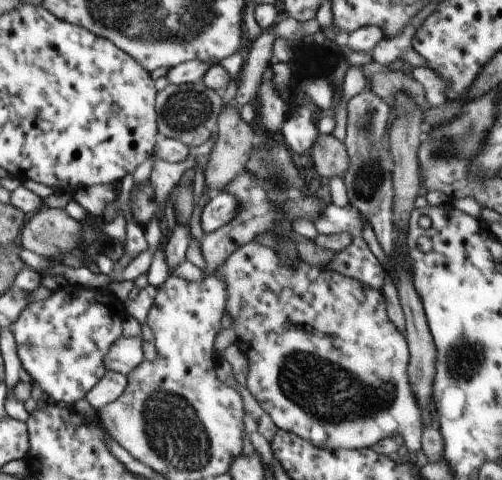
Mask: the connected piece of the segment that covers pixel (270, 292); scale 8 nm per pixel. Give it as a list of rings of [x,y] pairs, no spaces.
[[[257,240],[245,243],[234,250],[226,261],[217,267],[214,273],[220,281],[225,282],[227,298],[225,311],[232,318],[234,333],[237,342],[247,355],[249,371],[247,375],[247,388],[277,425],[278,429],[299,435],[303,440],[309,441],[317,448],[344,448],[359,450],[371,448],[381,439],[394,436],[404,437],[404,443],[408,445],[408,453],[415,455],[421,449],[421,430],[423,429],[423,417],[421,407],[411,388],[407,372],[410,354],[409,347],[403,334],[388,319],[387,307],[383,293],[380,290],[368,287],[356,278],[351,278],[324,266],[310,265],[299,259],[295,264],[283,264],[281,255],[274,249],[262,245]]]

